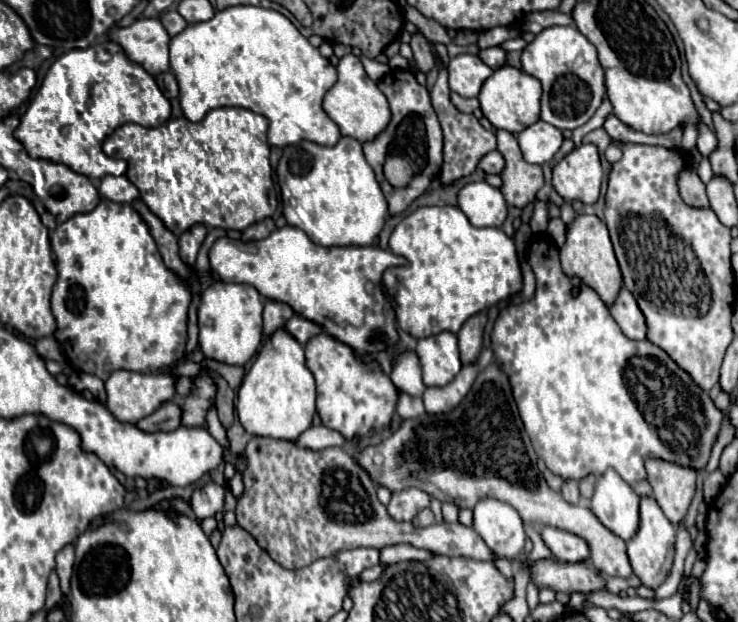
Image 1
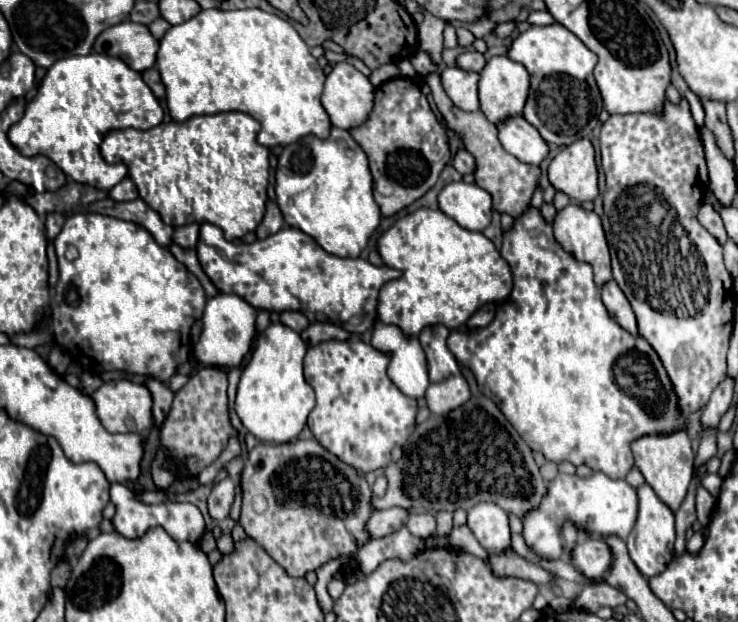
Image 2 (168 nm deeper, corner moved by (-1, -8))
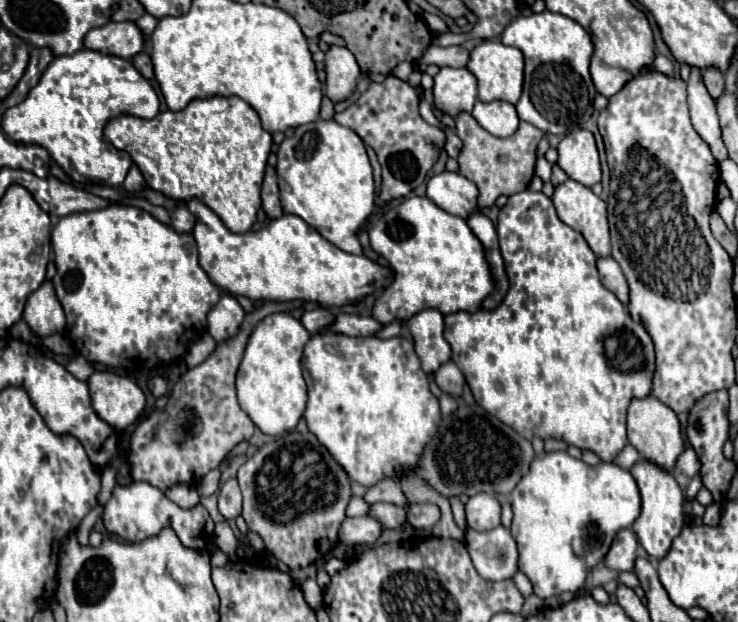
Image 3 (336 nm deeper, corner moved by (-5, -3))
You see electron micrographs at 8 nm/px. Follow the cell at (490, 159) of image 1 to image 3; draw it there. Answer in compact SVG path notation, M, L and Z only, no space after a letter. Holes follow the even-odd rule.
M448 130L448 132L446 132L444 150L448 150L448 156L450 156L450 158L456 158L456 156L460 154L460 148L462 148L462 140L456 136L454 130Z

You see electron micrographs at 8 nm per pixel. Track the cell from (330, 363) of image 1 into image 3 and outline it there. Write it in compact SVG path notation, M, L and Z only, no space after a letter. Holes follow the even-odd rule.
M330 330L318 332L312 334L304 346L302 370L308 384L308 402L304 410L308 430L346 470L352 482L370 488L384 478L396 478L402 476L404 470L416 468L424 446L432 440L440 424L440 406L438 398L428 388L428 376L420 368L420 360L410 338L352 338Z

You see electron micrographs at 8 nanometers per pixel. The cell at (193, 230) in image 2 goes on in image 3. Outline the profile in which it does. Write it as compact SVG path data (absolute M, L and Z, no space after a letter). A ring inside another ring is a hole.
M178 206L170 212L170 222L172 222L176 232L192 232L192 228L196 224L196 218L188 212L186 206Z

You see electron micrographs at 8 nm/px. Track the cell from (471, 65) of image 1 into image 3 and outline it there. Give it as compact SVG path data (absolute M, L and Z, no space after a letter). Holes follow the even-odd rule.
M440 68L440 72L434 76L434 106L442 114L456 118L460 112L472 112L476 100L476 78L466 68Z

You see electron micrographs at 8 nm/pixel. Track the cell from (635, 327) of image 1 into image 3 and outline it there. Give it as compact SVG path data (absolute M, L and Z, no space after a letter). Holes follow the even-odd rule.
M612 256L598 258L596 266L598 266L598 274L600 274L604 288L614 292L622 304L628 304L628 284L626 284L626 278L624 278L620 266L616 264L616 260Z

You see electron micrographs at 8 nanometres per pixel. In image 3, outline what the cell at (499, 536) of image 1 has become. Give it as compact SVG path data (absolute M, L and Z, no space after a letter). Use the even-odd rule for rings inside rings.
M476 494L466 502L466 522L474 530L492 530L500 526L500 504L490 494Z

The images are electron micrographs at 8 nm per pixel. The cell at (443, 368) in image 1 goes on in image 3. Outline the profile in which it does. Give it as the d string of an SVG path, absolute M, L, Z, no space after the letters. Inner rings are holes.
M422 310L406 320L406 328L414 340L416 354L422 360L426 374L436 372L440 364L448 362L452 350L444 340L444 318L438 310Z

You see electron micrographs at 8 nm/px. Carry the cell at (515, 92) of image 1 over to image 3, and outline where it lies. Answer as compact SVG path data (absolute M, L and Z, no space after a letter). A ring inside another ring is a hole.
M484 40L476 48L470 50L470 58L466 68L476 76L478 80L478 98L488 100L504 100L510 104L516 104L522 92L522 72L524 72L524 56L518 48L504 46L498 40Z

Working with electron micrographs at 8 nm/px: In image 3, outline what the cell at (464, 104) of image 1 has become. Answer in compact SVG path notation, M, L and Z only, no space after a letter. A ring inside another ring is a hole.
M460 114L456 118L456 134L464 142L462 152L458 154L458 172L472 180L478 186L478 206L486 208L496 202L500 194L512 196L528 188L528 182L534 176L536 166L536 146L544 132L528 122L520 122L518 130L508 138L498 138L490 132L484 132L480 124L476 124L472 114Z

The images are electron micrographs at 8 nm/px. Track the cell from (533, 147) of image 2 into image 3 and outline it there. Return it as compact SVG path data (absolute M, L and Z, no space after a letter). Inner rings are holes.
M494 100L494 102L476 102L472 116L476 118L476 122L488 130L494 136L512 136L512 132L516 132L520 118L516 116L516 108L508 102L502 100Z

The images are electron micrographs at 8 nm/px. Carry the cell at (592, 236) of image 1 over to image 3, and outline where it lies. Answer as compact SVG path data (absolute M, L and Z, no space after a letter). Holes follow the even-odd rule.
M568 178L566 182L562 182L554 188L552 202L556 206L558 218L562 222L566 222L568 226L572 226L574 230L582 232L588 246L592 248L592 252L596 256L608 256L610 254L610 232L608 232L608 218L606 218L606 202L600 196L596 196L588 186Z

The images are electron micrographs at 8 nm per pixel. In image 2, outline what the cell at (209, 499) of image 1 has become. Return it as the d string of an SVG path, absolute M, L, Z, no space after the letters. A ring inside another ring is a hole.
M224 477L222 481L214 483L212 493L208 497L208 513L214 521L226 519L230 515L230 507L234 501L234 481L230 477Z

